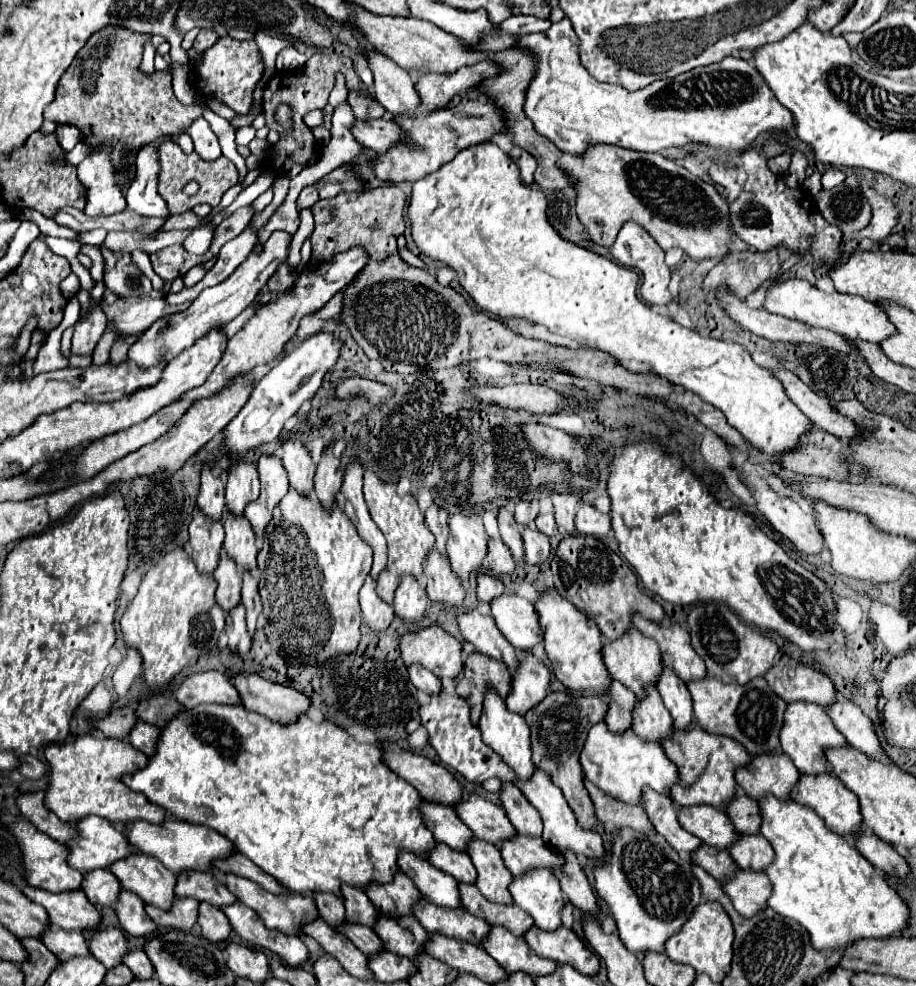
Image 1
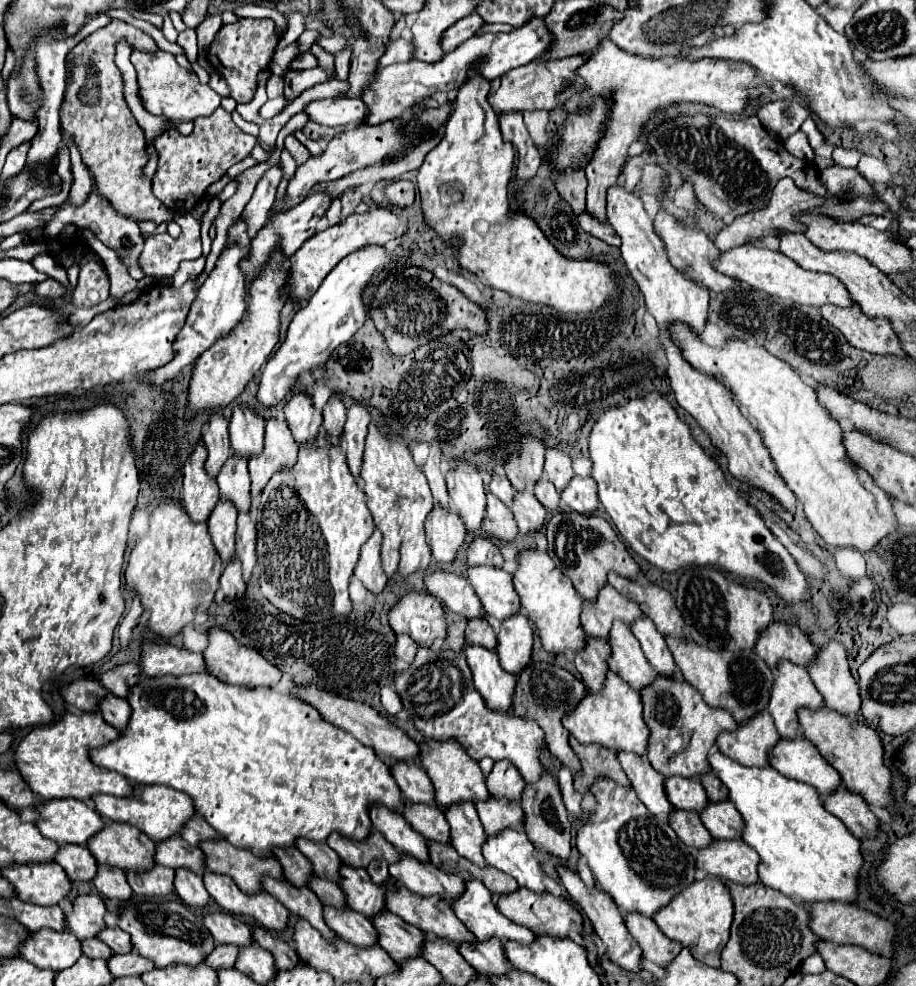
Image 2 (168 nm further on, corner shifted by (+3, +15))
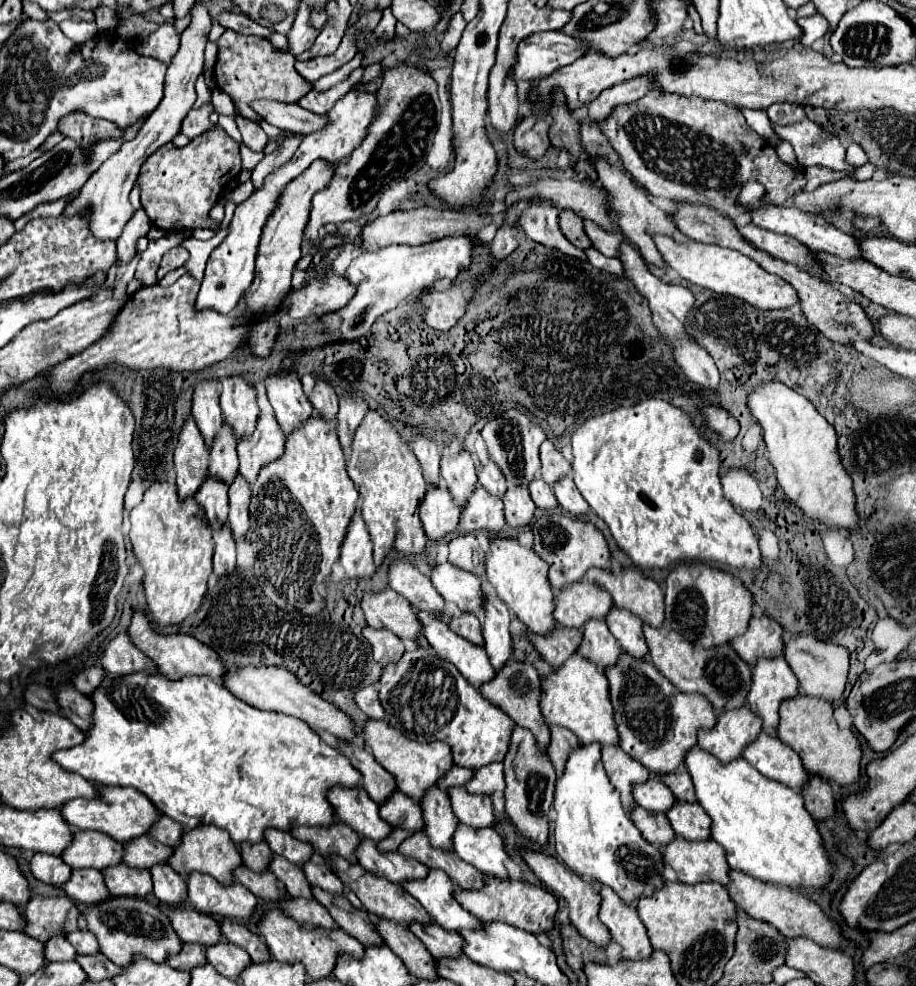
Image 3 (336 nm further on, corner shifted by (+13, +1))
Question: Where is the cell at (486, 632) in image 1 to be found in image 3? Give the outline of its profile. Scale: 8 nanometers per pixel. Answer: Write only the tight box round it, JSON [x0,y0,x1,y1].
[389,560,445,614]

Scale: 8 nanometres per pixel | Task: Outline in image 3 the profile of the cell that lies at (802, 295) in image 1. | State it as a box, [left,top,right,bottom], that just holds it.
[655,236,801,310]

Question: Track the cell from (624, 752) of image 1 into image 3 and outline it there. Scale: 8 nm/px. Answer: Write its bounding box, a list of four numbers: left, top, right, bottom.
[541,654,621,746]

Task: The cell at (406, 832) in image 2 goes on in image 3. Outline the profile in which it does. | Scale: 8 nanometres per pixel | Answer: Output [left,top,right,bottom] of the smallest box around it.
[331,790,393,842]

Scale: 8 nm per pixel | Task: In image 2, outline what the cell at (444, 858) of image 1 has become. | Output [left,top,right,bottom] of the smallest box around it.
[403,802,449,844]

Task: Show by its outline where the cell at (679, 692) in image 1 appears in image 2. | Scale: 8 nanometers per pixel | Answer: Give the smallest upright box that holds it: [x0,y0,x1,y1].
[631,616,677,676]

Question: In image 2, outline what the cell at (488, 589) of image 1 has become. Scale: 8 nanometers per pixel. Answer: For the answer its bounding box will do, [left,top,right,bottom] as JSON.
[467,536,503,566]

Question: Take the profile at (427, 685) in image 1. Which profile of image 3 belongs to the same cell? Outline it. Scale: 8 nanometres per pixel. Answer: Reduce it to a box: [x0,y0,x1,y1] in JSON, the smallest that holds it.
[363,626,405,666]

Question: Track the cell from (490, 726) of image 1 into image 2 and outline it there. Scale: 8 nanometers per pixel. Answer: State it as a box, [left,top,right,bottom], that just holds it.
[463,644,515,712]

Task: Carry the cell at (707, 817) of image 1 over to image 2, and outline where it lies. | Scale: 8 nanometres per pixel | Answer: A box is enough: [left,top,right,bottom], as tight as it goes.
[663,776,707,812]

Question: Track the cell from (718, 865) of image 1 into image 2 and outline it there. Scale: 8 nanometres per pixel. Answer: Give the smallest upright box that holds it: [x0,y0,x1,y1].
[669,810,713,850]

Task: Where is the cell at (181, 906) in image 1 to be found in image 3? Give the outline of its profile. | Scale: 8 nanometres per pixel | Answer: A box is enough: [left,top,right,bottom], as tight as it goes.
[103,864,153,898]

